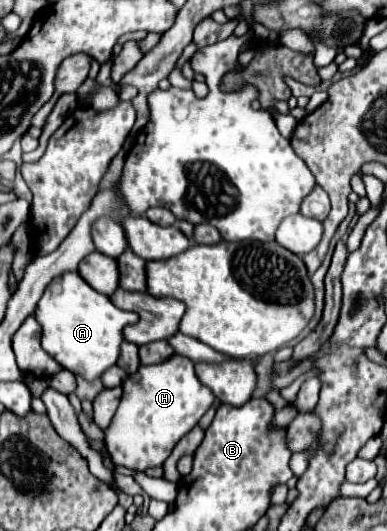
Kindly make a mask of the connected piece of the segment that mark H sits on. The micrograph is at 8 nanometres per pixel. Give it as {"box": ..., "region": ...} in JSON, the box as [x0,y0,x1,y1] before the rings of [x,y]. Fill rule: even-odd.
{"box":[104,354,216,472],"region":[[[180,354],[156,366],[140,366],[136,374],[126,378],[122,388],[124,396],[110,426],[104,430],[104,442],[114,464],[138,472],[162,466],[176,442],[216,404],[212,390],[196,378],[194,362]]]}

